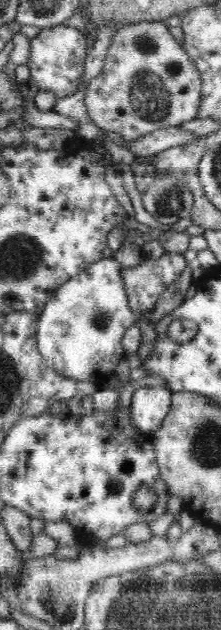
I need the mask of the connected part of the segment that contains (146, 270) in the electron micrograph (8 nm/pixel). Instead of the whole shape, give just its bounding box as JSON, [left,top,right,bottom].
[122,252,188,315]

